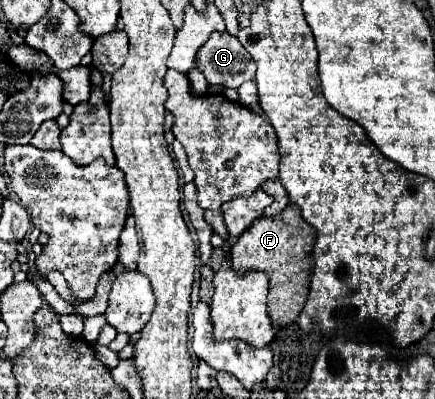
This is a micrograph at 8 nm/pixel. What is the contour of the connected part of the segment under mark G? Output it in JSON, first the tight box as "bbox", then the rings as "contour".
{"bbox":[196,32,256,88],"contour":[[[214,32],[200,48],[196,68],[204,72],[208,84],[238,88],[246,80],[254,78],[256,62],[246,54],[236,36],[228,32]]]}

